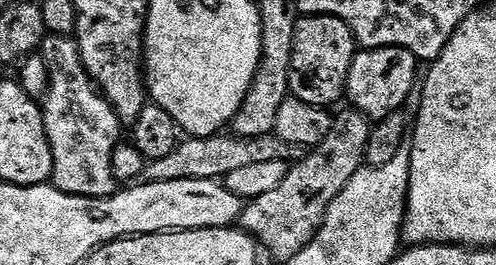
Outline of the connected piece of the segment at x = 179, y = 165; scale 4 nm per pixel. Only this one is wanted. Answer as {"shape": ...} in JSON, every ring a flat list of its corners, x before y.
{"shape":[[219,133,208,137,183,138,173,153,168,157,151,159,146,165,145,182,184,181,185,179,217,179,225,180,228,173,247,165,256,165,263,161,284,161,290,163,302,159,308,154,304,145,294,145,292,141,284,141,279,135,261,135,255,139,241,139,233,133]]}

